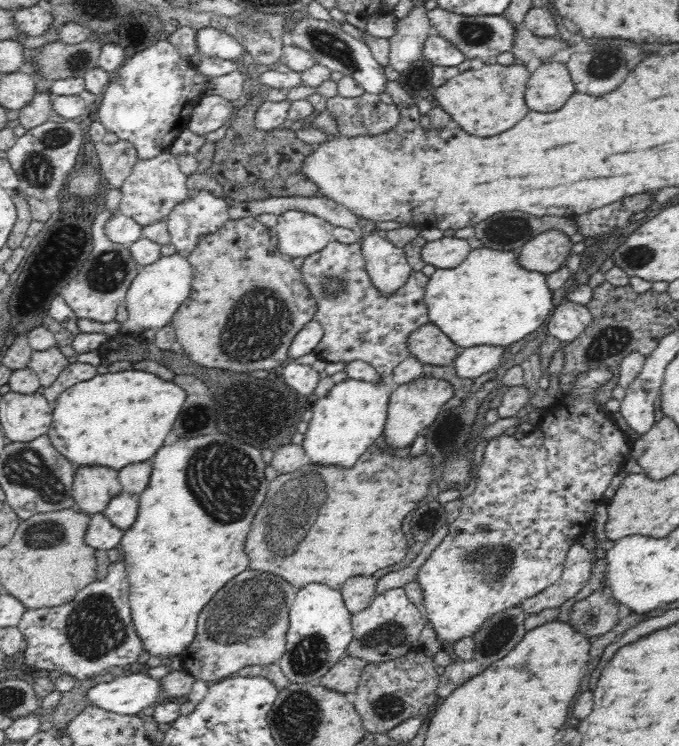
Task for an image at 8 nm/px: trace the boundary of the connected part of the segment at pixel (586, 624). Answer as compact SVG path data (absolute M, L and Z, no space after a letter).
M610 587L602 592L594 591L573 605L568 624L588 638L612 630L623 613L622 607L612 596Z

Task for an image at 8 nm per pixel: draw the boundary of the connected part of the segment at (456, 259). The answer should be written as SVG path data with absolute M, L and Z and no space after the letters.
M453 236L427 242L421 255L425 264L431 264L436 269L449 269L460 266L470 251L470 244L466 239Z

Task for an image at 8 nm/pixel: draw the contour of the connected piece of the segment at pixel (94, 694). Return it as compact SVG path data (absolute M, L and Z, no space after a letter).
M142 673L108 678L89 688L85 702L121 715L136 715L144 708L161 702L160 681Z

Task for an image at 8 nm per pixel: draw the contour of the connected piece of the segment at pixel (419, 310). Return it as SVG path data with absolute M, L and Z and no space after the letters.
M330 241L320 252L304 259L301 276L303 282L308 284L307 287L318 307L315 319L324 327L324 338L313 352L318 359L326 363L350 364L360 360L370 364L382 377L393 375L394 368L410 356L407 350L408 338L423 324L430 323L424 303L428 277L422 271L411 271L406 284L398 292L389 297L382 297L372 285L365 269L360 241L352 244Z

